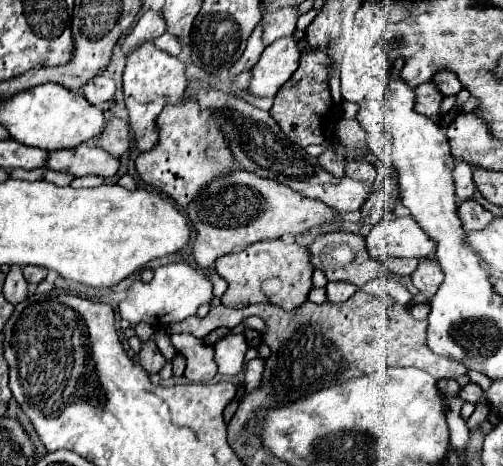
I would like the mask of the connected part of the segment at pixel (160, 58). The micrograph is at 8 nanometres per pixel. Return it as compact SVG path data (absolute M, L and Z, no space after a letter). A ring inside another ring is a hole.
M144 43L140 51L134 51L134 55L128 55L126 69L124 69L124 101L130 115L130 129L134 133L134 141L138 151L150 151L158 145L158 127L156 117L168 103L182 101L182 95L186 91L188 79L184 73L186 65L160 49L156 49L154 43Z

